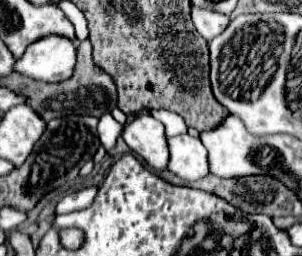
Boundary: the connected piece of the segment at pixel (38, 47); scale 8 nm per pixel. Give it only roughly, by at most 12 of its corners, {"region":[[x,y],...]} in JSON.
{"region":[[45,36],[17,60],[41,82],[69,80],[75,44]]}

